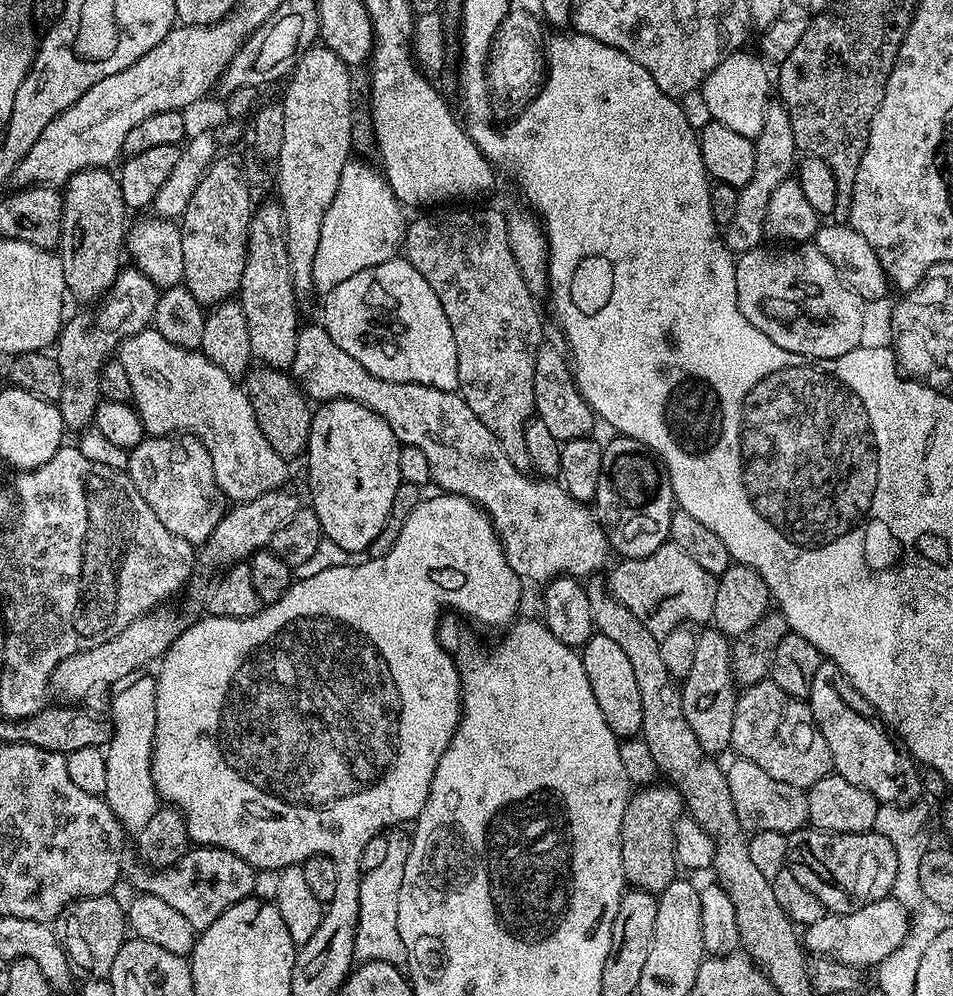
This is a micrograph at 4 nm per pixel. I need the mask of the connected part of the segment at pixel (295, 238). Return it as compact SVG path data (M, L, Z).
M313 46L308 51L302 53L299 60L296 61L295 68L292 69L287 77L286 85L288 89L284 92L282 105L285 112L283 119L283 139L281 154L274 160L274 188L280 191L278 203L280 209L284 211L284 233L286 234L286 254L290 258L290 274L292 275L292 285L296 291L297 297L313 295L312 275L314 274L314 254L318 251L318 238L322 238L322 218L326 218L326 210L330 210L330 202L334 202L334 194L338 194L338 178L342 178L342 166L346 166L346 162L353 155L352 152L352 76L349 65L342 62L342 58L338 58L338 54L334 54L328 48L323 46Z

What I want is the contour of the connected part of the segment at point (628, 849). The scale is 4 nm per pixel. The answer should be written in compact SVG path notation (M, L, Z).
M664 782L641 787L629 795L628 805L622 814L620 857L625 881L633 889L659 894L666 890L666 886L670 886L672 880L677 879L674 830L684 811L684 799L680 797L680 791Z

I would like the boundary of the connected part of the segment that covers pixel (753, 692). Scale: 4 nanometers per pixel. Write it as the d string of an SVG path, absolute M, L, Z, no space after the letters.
M771 679L763 680L757 684L747 685L736 697L736 709L734 710L734 730L732 731L731 751L741 760L754 762L761 770L766 770L770 778L778 782L787 782L790 786L798 786L802 789L810 789L814 782L826 778L833 771L832 755L826 738L818 730L814 722L814 714L805 701L786 694Z

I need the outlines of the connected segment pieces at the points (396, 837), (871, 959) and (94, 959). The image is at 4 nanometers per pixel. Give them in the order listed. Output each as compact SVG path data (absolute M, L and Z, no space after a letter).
M400 830L387 833L386 859L374 870L364 872L358 897L357 936L354 938L355 959L360 962L377 960L397 966L407 965L408 951L402 934L398 934L398 890L402 890L402 874L406 871L406 858L410 858L410 840Z
M885 898L870 902L870 906L862 906L862 910L833 912L818 918L818 922L803 929L802 943L812 956L828 956L843 964L867 970L890 958L890 954L894 954L894 950L902 946L909 931L908 912L896 900Z
M111 894L107 896L88 896L85 900L75 900L66 909L62 923L62 943L73 969L80 968L88 978L106 978L118 958L118 950L126 939L126 908L119 904Z

